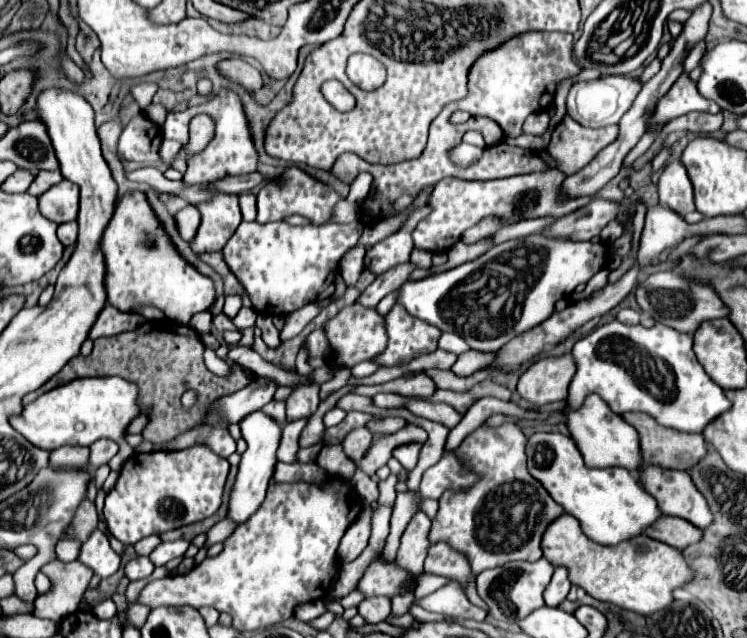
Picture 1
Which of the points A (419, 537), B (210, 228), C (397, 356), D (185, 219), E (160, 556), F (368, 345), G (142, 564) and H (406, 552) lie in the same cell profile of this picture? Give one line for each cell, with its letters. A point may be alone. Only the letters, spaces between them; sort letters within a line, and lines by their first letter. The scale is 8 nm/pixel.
A H
B
C
D
E
F
G

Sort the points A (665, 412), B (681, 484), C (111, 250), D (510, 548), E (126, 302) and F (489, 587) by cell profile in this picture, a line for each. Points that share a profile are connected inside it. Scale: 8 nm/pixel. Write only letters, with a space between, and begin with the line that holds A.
A
B
C E
D
F

